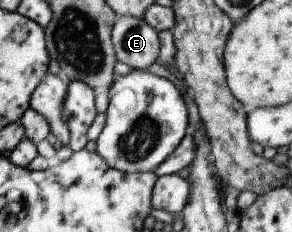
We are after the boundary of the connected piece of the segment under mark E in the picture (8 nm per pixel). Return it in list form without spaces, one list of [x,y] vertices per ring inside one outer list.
[[[117,16],[111,27],[111,42],[117,61],[142,70],[158,62],[157,31],[143,19]]]

